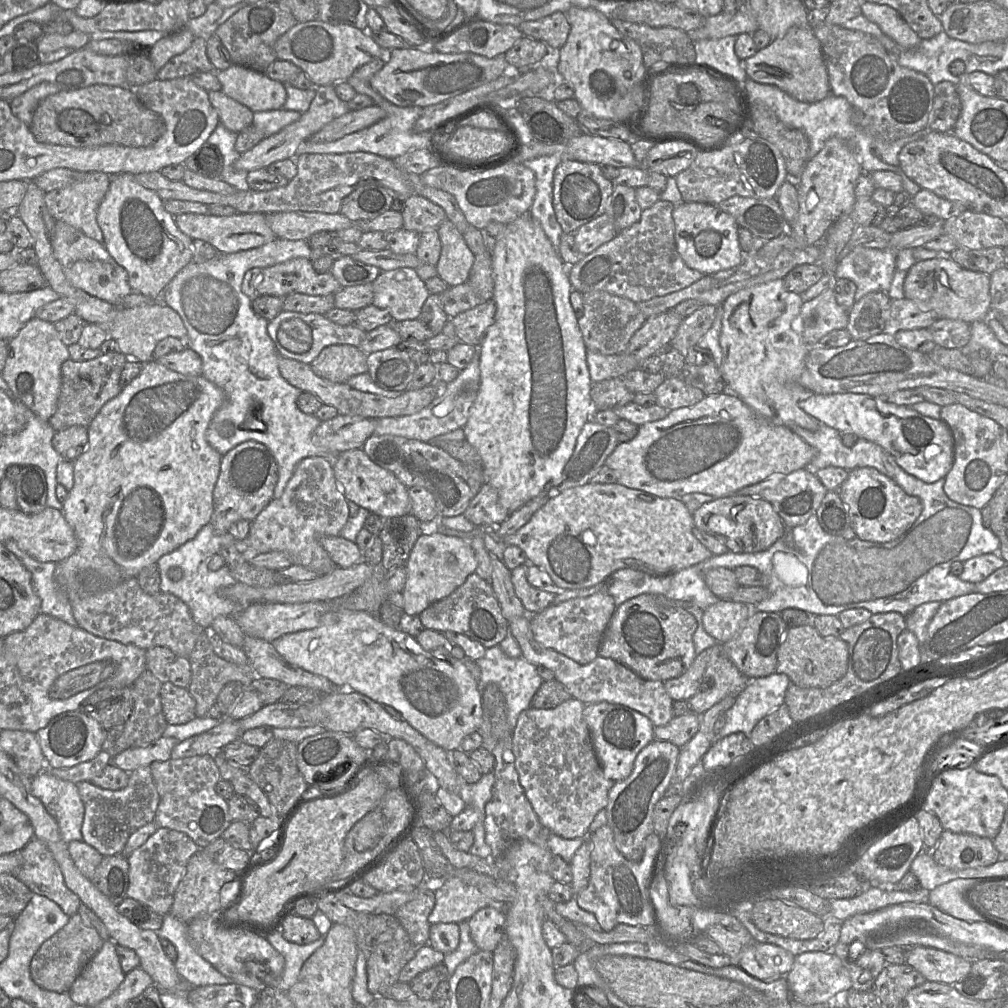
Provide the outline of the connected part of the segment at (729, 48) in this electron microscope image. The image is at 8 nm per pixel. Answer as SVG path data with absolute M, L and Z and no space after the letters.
M736 36L696 40L695 49L697 58L722 72L733 75L737 80L745 82L748 77L743 66L743 61L735 53L735 41Z

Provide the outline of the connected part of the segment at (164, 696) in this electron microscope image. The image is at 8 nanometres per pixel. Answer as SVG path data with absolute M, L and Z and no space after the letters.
M164 680L161 687L161 703L168 724L182 725L196 718L196 702L187 689Z

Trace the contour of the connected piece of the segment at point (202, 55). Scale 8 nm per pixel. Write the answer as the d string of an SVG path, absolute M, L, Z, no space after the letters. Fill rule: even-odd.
M195 37L186 51L172 57L158 70L156 79L174 79L189 76L196 72L210 72L216 75L216 70L207 56L206 40L201 37Z

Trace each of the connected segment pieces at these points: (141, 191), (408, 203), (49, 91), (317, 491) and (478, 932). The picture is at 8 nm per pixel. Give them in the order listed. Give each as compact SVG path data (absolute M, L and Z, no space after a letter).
M119 173L119 174L110 175L109 188L97 209L96 219L97 219L98 226L100 227L103 234L104 247L106 248L108 253L112 256L112 258L126 270L128 274L128 283L133 292L140 293L151 299L155 299L155 300L160 299L162 292L169 284L169 282L174 278L174 276L188 263L193 261L192 239L178 229L178 227L174 222L174 216L168 213L164 209L163 201L158 197L158 195L155 192L141 186L134 179L134 174Z
M413 194L404 200L403 228L417 233L436 230L447 219L444 209L429 199Z
M41 82L13 98L9 102L11 111L25 125L30 126L33 114L41 101L59 91L60 89L57 85L50 82Z
M308 457L296 467L282 496L271 502L251 522L249 535L244 539L248 547L258 554L280 551L287 554L292 565L301 565L318 576L331 573L337 566L319 543L320 536L339 536L349 516L348 501L333 473L333 460L324 457Z
M487 906L478 910L467 922L478 950L492 953L504 935L504 913L498 906Z

